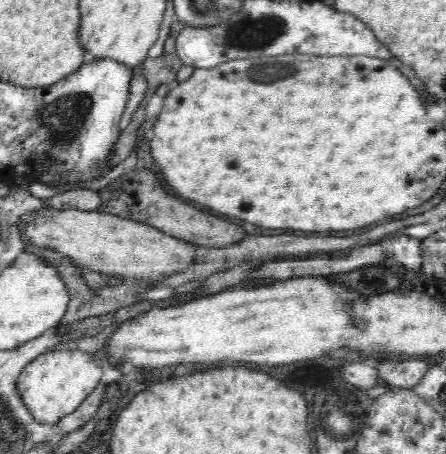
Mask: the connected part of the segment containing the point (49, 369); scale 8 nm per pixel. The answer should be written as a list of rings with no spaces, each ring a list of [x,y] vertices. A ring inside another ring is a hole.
[[[76,350],[50,351],[50,353],[40,354],[36,359],[26,364],[26,367],[23,367],[23,371],[20,373],[17,381],[18,393],[38,423],[48,423],[56,426],[64,415],[70,415],[70,412],[76,411],[80,407],[80,403],[96,389],[103,375],[103,362],[104,360],[102,359],[93,358],[90,353]]]

